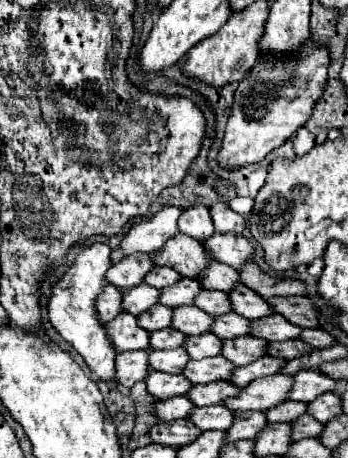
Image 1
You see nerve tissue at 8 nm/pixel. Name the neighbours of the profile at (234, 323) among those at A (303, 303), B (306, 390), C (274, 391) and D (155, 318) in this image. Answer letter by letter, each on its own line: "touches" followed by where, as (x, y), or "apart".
A: apart
B: apart
C: apart
D: apart

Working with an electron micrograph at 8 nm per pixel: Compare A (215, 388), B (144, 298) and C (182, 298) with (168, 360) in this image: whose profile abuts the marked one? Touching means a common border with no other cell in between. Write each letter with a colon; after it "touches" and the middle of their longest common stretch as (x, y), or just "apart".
A: apart
B: apart
C: apart

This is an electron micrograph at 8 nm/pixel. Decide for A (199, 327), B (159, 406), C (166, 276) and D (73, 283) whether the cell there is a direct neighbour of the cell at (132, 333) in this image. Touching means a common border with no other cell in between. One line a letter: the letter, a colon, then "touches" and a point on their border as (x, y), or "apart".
A: apart
B: apart
C: apart
D: touches (109, 339)

